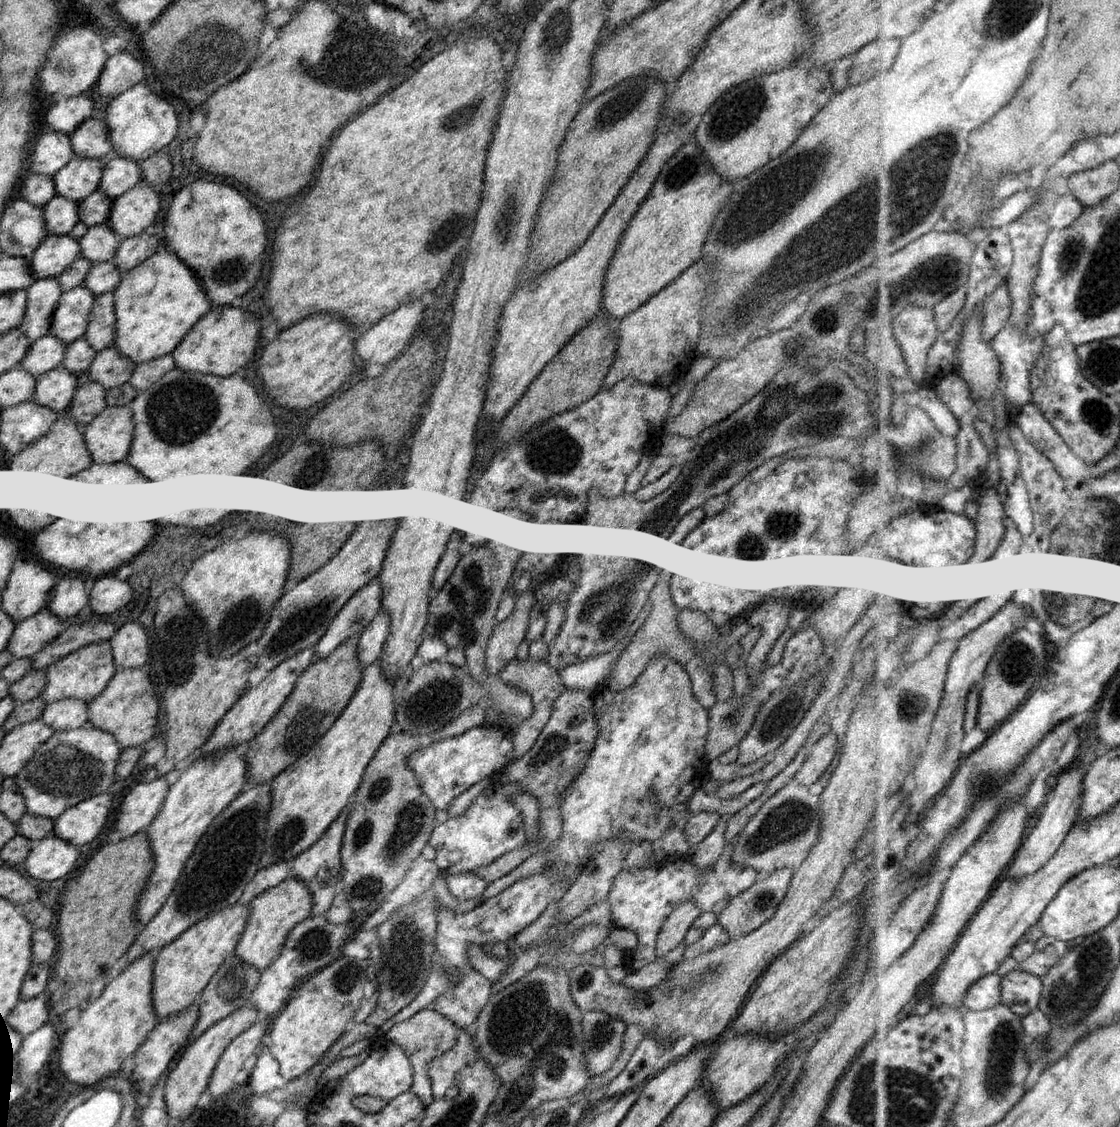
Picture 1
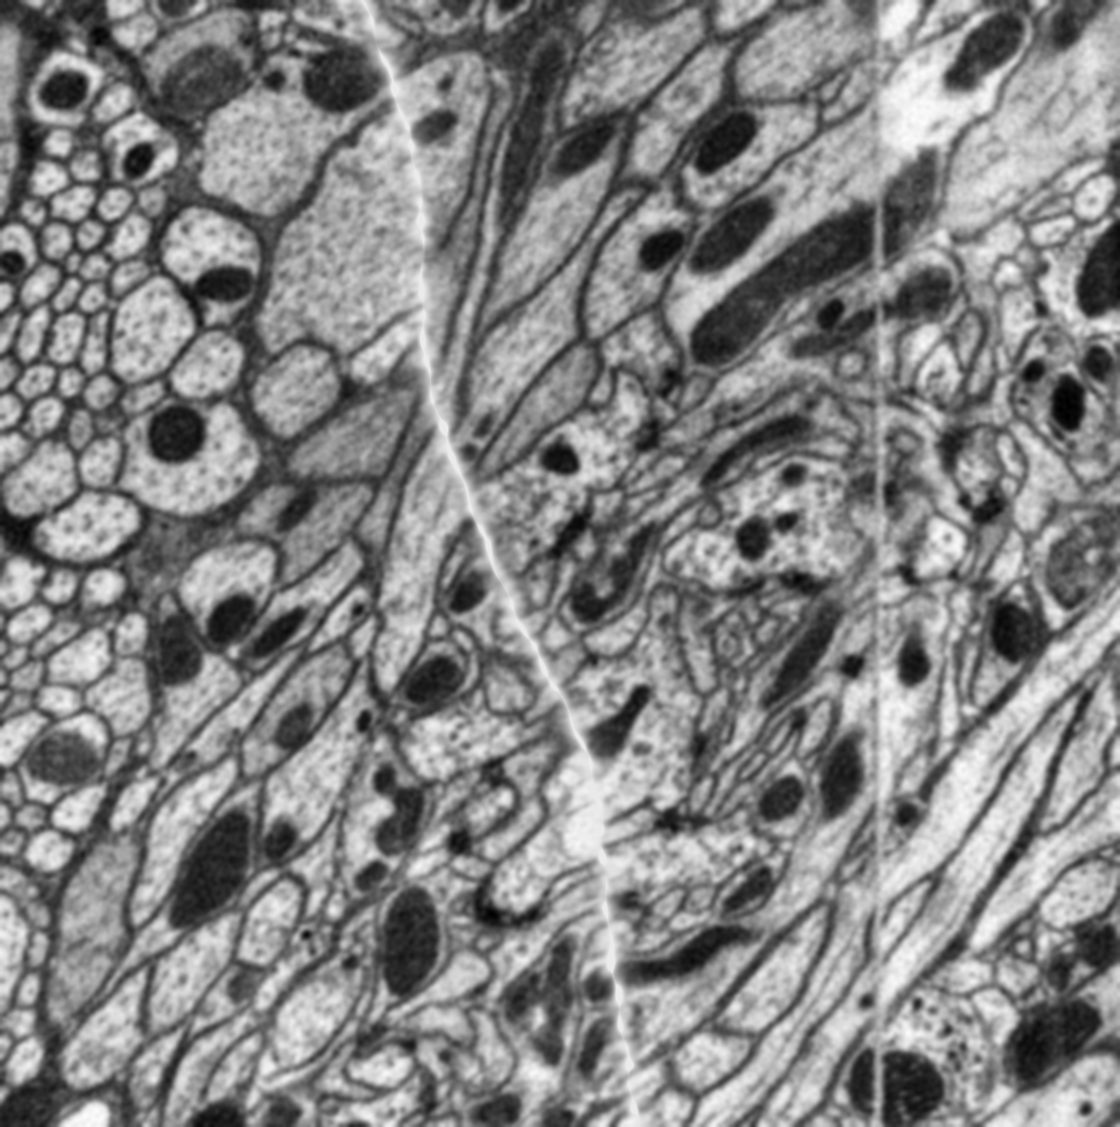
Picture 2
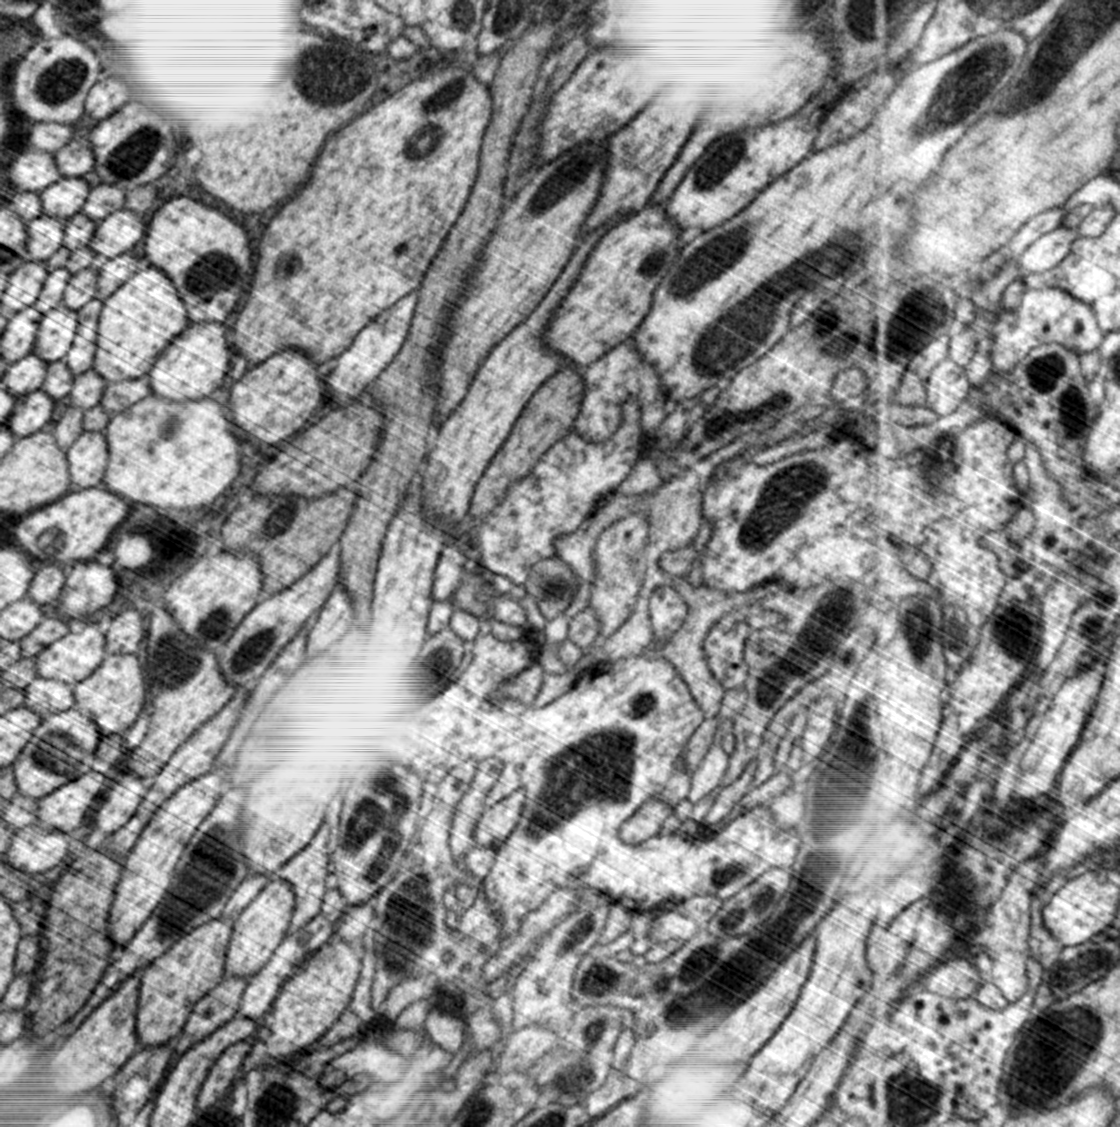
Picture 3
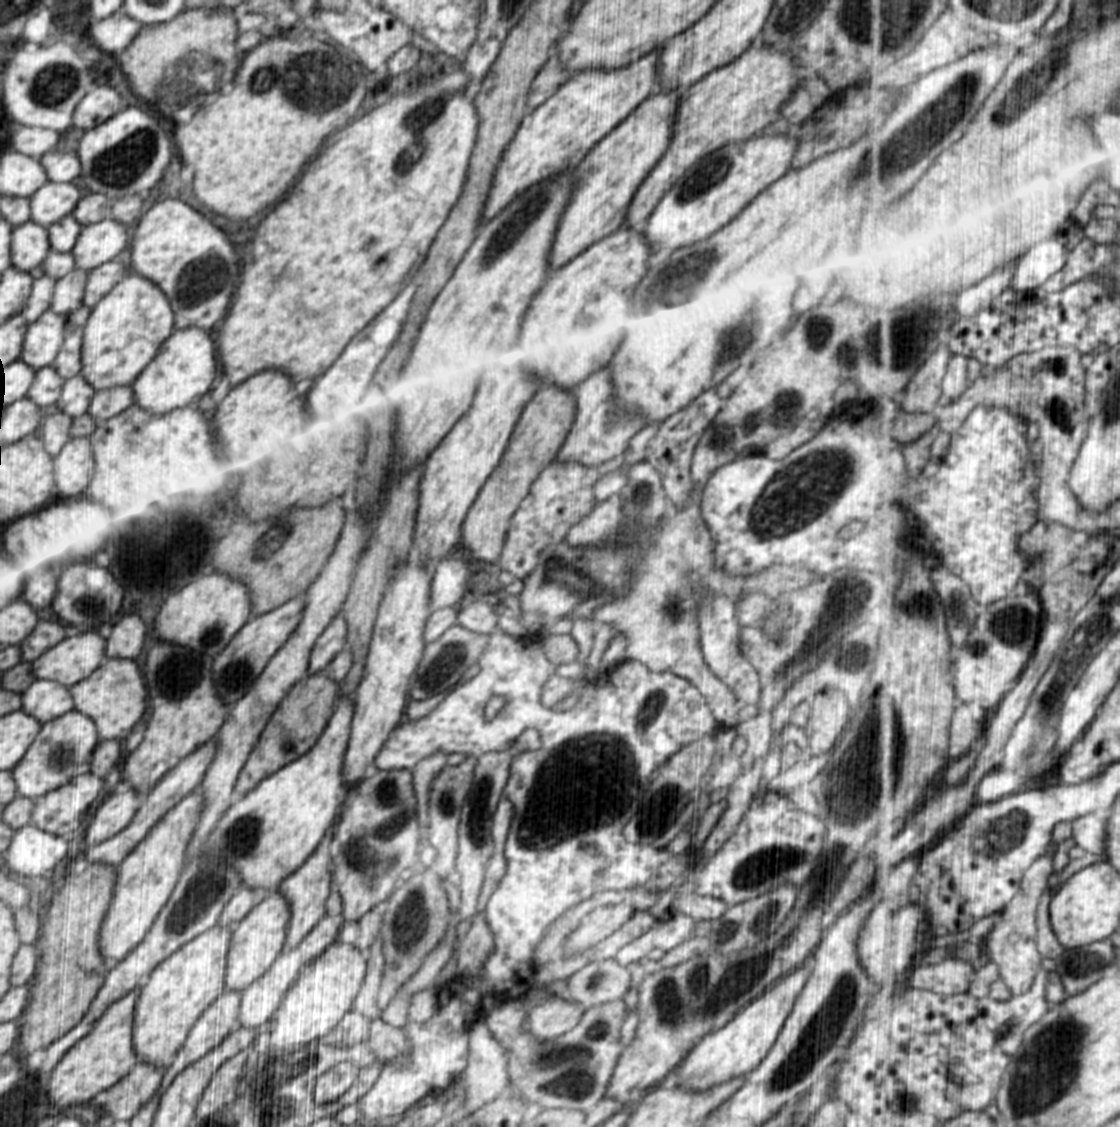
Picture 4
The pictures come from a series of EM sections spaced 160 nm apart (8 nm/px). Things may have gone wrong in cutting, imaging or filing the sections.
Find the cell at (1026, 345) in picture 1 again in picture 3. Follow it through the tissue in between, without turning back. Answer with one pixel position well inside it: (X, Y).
(1107, 272)

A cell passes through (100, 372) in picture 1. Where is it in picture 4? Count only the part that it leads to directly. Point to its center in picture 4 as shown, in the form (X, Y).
(76, 395)

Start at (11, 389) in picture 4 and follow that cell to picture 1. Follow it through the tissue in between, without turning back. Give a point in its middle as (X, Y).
(46, 353)

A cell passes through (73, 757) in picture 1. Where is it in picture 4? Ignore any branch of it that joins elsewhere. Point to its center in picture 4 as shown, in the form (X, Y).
(62, 752)

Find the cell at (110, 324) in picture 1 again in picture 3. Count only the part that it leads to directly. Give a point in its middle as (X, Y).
(80, 358)

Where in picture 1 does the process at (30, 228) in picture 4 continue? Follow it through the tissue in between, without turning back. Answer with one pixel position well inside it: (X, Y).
(62, 216)

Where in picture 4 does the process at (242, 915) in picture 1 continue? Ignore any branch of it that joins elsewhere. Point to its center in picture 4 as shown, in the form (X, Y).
(186, 983)

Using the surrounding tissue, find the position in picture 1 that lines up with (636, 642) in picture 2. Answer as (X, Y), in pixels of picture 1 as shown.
(636, 670)

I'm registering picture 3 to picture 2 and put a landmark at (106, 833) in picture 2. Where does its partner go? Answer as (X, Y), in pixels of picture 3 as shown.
(104, 824)

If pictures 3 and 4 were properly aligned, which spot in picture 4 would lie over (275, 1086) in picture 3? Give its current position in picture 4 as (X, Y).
(280, 1084)

